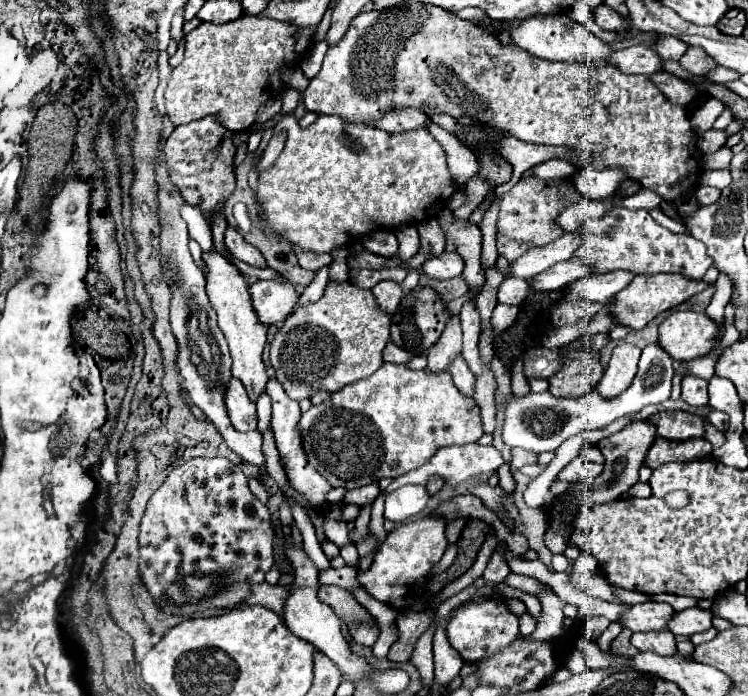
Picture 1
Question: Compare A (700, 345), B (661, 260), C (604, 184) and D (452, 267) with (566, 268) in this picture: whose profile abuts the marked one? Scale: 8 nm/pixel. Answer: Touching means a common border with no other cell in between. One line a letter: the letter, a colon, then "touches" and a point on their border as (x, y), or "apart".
A: apart
B: touches (582, 264)
C: apart
D: apart

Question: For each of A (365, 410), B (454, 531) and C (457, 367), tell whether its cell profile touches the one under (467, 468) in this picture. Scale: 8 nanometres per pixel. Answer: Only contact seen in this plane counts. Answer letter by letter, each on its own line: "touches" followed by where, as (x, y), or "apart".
A: touches (433, 455)
B: apart
C: apart

